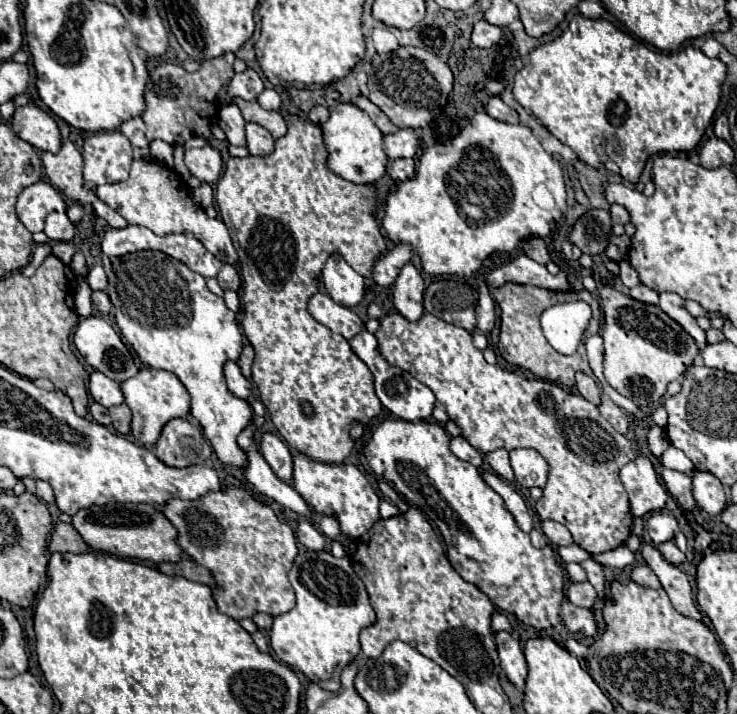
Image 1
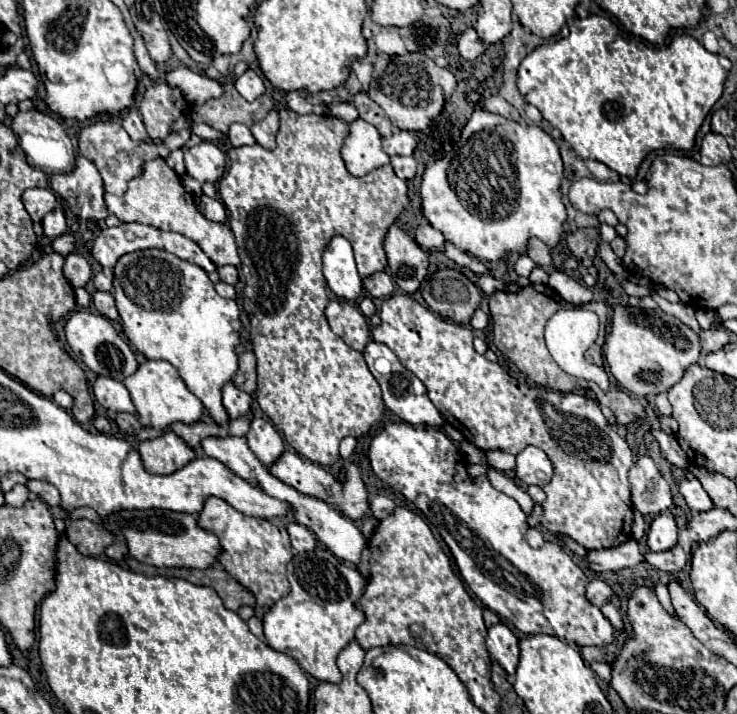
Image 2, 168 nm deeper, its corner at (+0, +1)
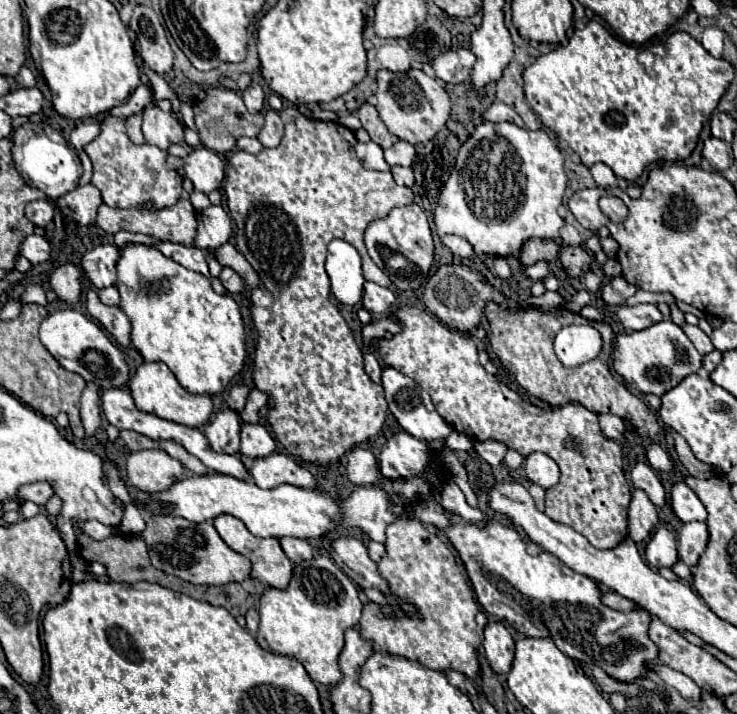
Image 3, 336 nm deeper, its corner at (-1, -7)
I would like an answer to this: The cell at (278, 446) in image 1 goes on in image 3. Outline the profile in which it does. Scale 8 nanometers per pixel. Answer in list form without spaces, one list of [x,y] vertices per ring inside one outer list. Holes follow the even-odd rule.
[[[241,421],[241,455],[249,459],[265,457],[275,451],[275,441],[269,431],[259,423]]]

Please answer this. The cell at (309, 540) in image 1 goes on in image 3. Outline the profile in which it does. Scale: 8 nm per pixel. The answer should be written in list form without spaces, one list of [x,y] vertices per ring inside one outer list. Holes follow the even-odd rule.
[[[285,537],[279,539],[281,549],[285,551],[285,555],[291,559],[291,563],[301,563],[313,557],[313,549],[305,539],[297,539],[297,537]]]

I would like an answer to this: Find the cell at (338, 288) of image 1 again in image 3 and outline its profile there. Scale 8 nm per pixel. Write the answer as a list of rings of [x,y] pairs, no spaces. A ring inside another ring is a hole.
[[[333,239],[327,255],[327,275],[331,279],[333,295],[345,305],[357,305],[363,295],[363,271],[357,249],[343,241]]]

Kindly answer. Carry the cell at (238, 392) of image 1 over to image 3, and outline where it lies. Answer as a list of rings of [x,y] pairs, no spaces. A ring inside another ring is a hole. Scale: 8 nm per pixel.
[[[233,409],[219,411],[205,427],[207,443],[217,453],[237,455],[239,453],[239,433],[241,433],[241,417]]]

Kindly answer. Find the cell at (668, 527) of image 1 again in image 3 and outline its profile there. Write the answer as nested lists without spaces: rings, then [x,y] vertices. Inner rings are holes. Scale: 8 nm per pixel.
[[[665,527],[655,529],[651,535],[651,541],[645,549],[645,559],[649,567],[661,569],[661,567],[673,567],[677,563],[677,549],[675,549],[675,537]]]

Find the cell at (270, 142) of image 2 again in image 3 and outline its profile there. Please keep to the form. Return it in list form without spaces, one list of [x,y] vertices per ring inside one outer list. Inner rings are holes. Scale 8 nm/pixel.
[[[269,109],[265,113],[265,125],[257,135],[257,139],[261,141],[263,147],[277,147],[281,143],[281,137],[283,137],[283,121],[277,111]]]

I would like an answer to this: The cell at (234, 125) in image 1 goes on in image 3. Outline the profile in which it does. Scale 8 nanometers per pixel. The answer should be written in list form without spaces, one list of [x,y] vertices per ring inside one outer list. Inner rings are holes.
[[[241,137],[237,141],[237,149],[241,151],[247,151],[247,153],[259,153],[263,149],[263,145],[255,139],[255,137]]]

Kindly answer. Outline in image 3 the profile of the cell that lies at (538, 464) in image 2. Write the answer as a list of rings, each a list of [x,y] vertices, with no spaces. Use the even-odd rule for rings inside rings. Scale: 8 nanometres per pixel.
[[[531,453],[525,459],[523,469],[525,469],[529,481],[541,485],[543,489],[553,487],[559,481],[559,467],[557,467],[557,463],[549,455],[545,455],[545,453]]]

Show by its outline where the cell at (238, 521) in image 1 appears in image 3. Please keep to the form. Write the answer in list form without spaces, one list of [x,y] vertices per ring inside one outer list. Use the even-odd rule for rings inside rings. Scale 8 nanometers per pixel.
[[[221,515],[217,517],[215,521],[215,527],[217,527],[217,533],[221,535],[221,539],[237,553],[245,555],[251,563],[253,563],[253,569],[251,569],[251,575],[253,579],[261,581],[265,587],[277,587],[277,589],[285,589],[289,585],[289,579],[291,579],[291,571],[293,571],[293,565],[291,561],[287,559],[287,555],[283,553],[281,545],[277,539],[273,537],[267,537],[267,539],[259,539],[255,535],[249,533],[249,529],[245,527],[243,521],[239,521],[237,517],[233,515]]]

